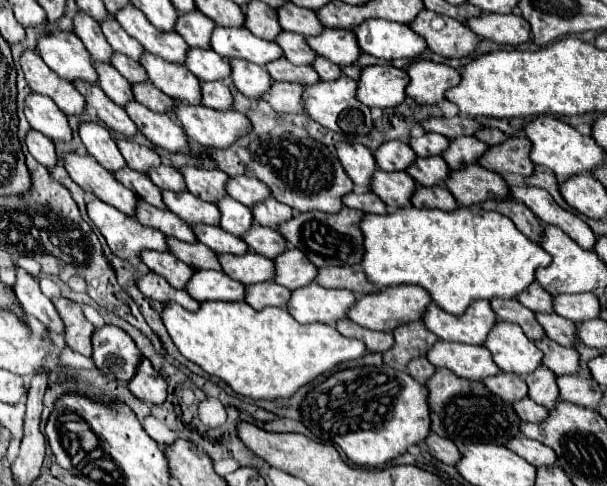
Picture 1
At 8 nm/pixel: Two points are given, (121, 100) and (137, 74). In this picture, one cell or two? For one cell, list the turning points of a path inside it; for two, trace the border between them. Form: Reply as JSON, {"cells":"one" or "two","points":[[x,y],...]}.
{"cells":"two","points":[[111,64],[132,85]]}

